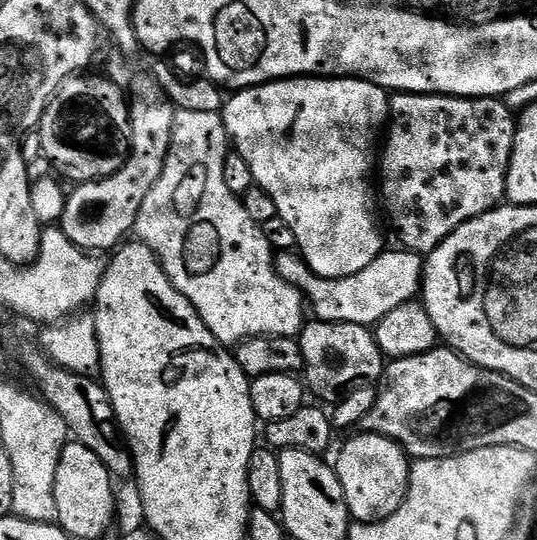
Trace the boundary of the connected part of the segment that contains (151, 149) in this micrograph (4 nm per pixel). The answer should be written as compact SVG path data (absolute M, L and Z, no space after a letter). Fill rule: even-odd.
M150 74L135 77L129 90L131 109L131 155L117 173L101 181L80 183L73 197L67 199L61 229L73 245L88 253L110 252L132 234L137 213L149 197L149 189L157 185L161 169L169 157L176 107L171 104L158 81Z

